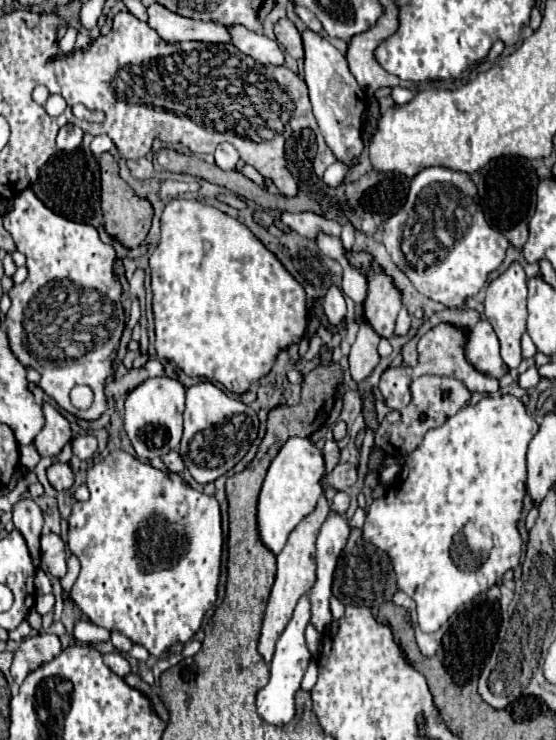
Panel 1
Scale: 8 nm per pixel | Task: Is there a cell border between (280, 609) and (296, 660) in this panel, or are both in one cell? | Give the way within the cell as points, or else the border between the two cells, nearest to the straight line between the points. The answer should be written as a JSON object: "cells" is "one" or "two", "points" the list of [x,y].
{"cells":"two","points":[[269,665],[274,655],[276,642],[284,628],[288,625],[288,622],[292,619],[298,600],[302,596],[308,595]]}

